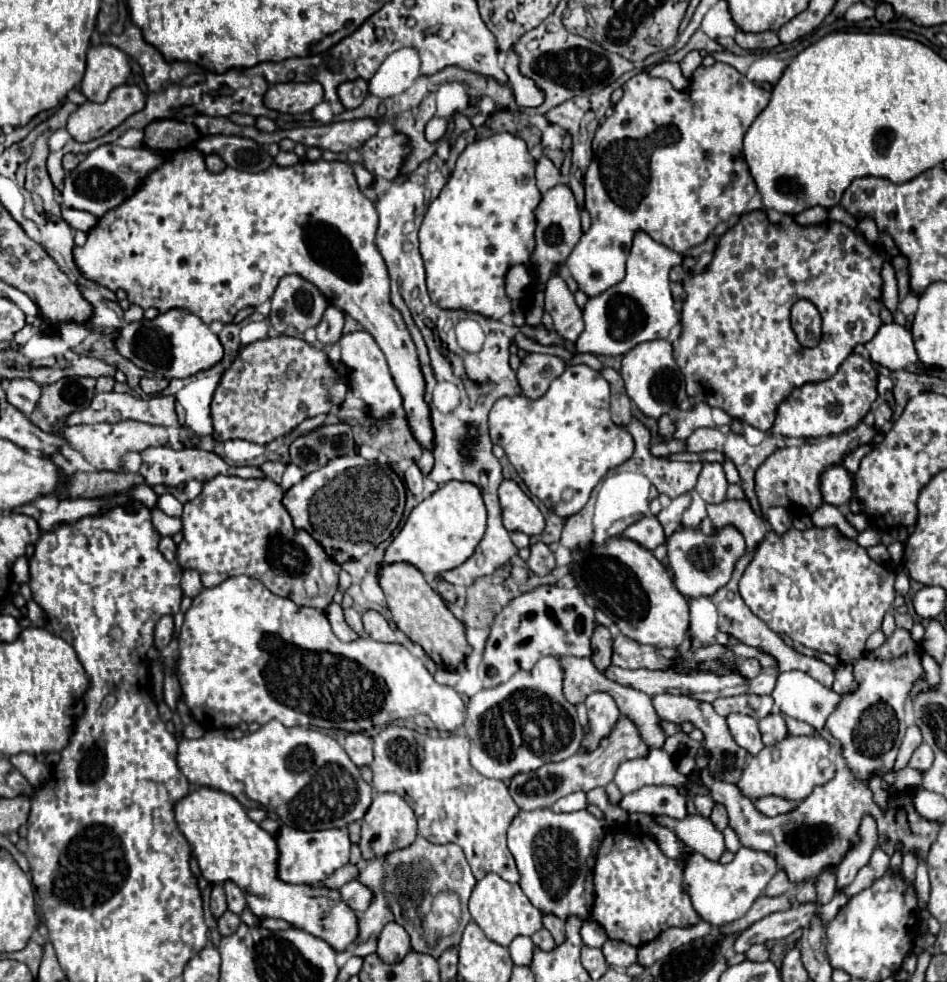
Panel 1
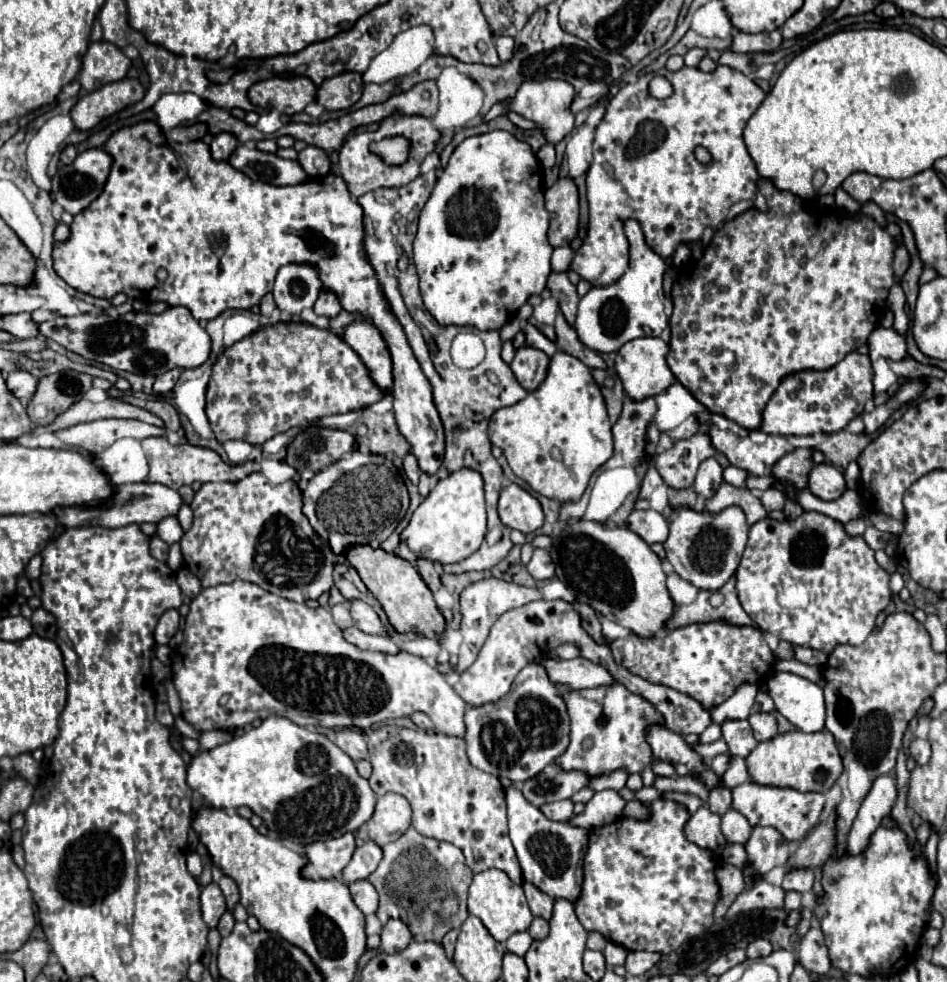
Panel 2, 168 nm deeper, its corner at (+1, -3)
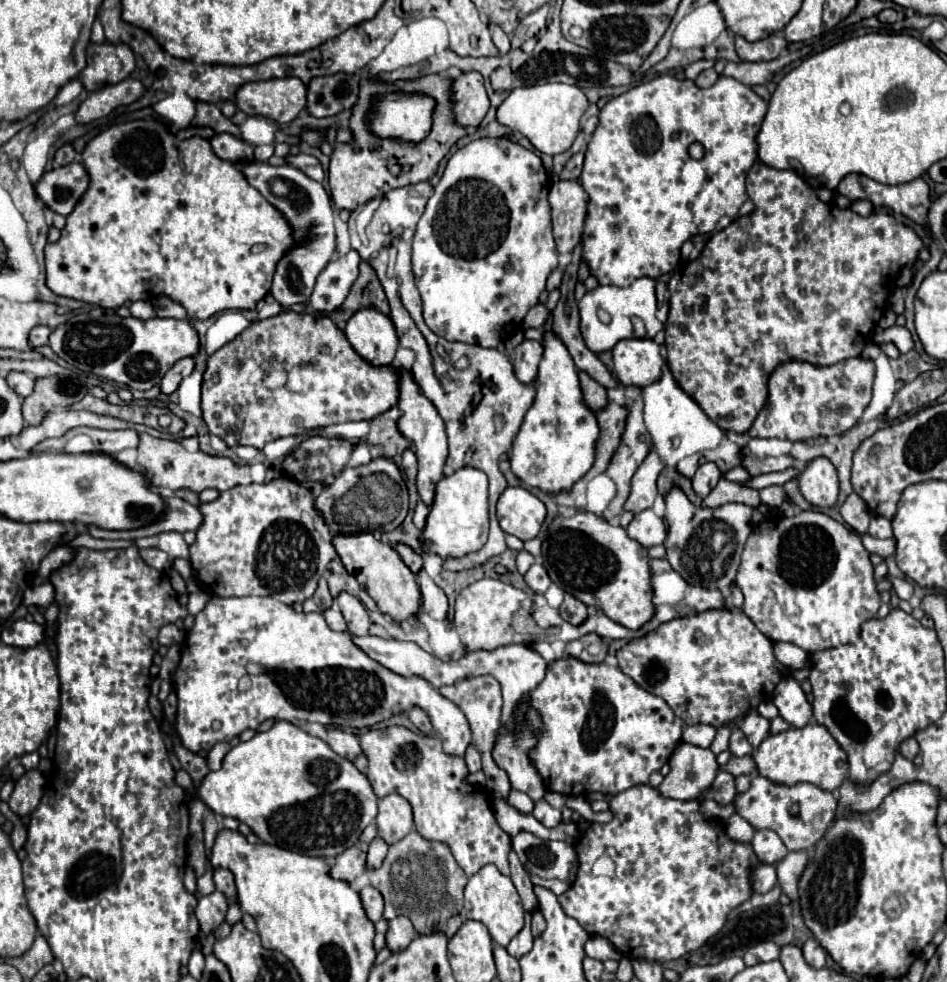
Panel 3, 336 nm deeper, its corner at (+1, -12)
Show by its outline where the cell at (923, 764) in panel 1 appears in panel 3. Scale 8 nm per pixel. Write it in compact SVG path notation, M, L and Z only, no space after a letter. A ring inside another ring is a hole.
M908 738L908 740L904 740L904 744L900 744L900 754L908 760L914 760L918 752L920 752L920 746L914 738Z

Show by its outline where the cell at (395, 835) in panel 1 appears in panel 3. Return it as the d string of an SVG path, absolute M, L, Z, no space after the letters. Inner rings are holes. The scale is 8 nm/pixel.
M388 794L378 802L376 828L378 838L382 838L386 844L400 842L412 830L412 826L412 808L406 798L400 794Z

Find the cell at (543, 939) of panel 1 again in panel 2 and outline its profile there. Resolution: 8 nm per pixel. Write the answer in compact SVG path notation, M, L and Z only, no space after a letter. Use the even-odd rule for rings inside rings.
M534 917L532 923L530 923L528 933L530 933L534 939L544 939L544 937L548 935L548 921L546 921L546 919L540 919L540 917Z

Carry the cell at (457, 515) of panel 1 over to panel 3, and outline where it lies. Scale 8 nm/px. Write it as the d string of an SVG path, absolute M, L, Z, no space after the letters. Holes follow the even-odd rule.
M464 466L452 476L444 476L436 486L436 496L420 534L426 554L436 554L442 560L460 558L478 552L488 538L488 478L482 470Z

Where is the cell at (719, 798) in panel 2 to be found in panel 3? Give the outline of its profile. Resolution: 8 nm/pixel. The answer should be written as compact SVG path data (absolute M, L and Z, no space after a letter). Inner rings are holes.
M720 770L720 772L718 772L718 776L716 776L716 780L714 780L714 784L710 786L708 796L710 796L712 800L716 800L718 804L722 804L722 806L732 804L734 796L736 796L734 776L732 776L732 774L728 774L728 772L724 772L724 770Z

